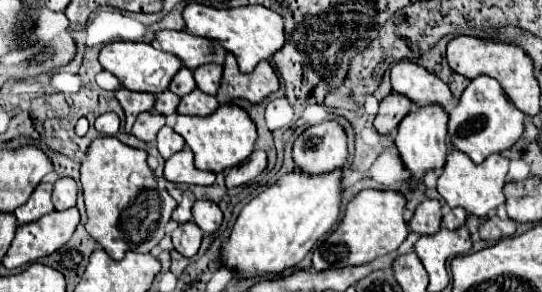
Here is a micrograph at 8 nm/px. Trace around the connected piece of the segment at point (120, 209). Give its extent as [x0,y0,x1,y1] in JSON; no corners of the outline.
[80,136,176,260]

